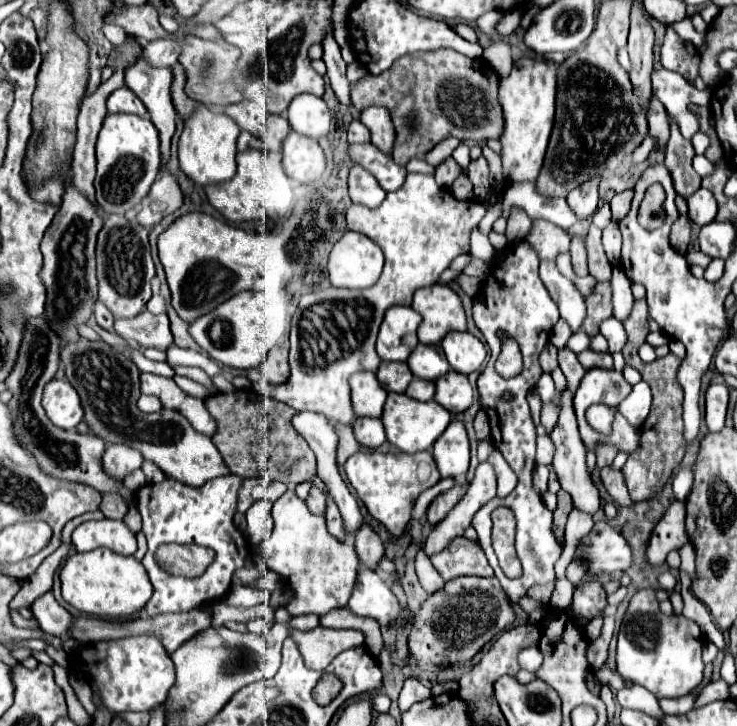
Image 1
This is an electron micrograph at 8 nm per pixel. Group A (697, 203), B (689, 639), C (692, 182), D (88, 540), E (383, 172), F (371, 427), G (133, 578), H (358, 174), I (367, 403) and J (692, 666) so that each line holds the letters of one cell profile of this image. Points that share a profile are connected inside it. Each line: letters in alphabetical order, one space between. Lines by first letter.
A
B J
C
D
E
F
G
H
I

